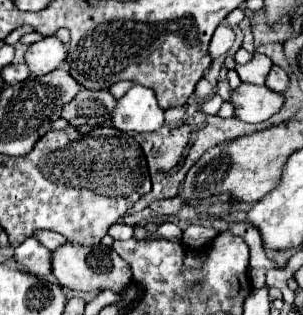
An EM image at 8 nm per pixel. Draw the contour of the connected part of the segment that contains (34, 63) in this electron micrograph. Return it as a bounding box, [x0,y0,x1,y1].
[25,36,67,76]

